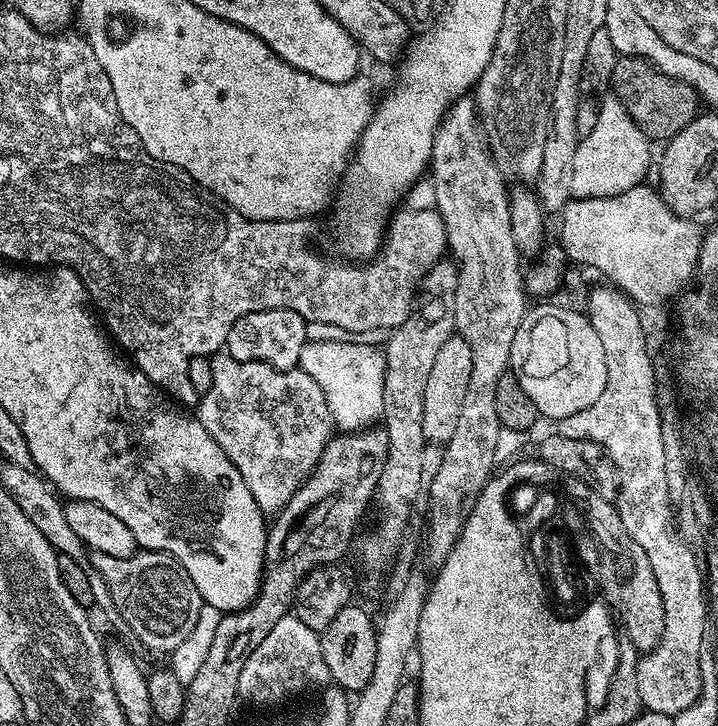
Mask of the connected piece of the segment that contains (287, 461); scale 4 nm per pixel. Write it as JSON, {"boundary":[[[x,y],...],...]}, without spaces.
{"boundary":[[[224,350],[215,353],[211,362],[214,382],[210,382],[210,390],[200,397],[198,418],[214,442],[222,446],[226,458],[234,462],[238,474],[242,474],[242,480],[246,486],[250,486],[250,494],[254,494],[254,502],[258,502],[266,514],[279,514],[308,479],[320,460],[322,450],[334,435],[326,394],[322,394],[318,382],[314,382],[314,378],[310,378],[310,374],[306,374],[299,366],[278,370],[262,362],[238,362]]]}

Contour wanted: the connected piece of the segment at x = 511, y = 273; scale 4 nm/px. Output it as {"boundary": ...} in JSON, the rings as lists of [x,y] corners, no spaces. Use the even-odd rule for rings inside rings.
{"boundary":[[[475,99],[455,100],[449,106],[447,114],[442,118],[434,134],[430,179],[437,194],[435,210],[446,226],[448,247],[460,269],[458,294],[454,294],[454,318],[456,332],[470,346],[470,354],[474,358],[474,370],[470,370],[470,387],[466,390],[465,400],[462,401],[462,414],[458,414],[458,426],[454,429],[454,438],[450,438],[443,447],[440,456],[441,465],[438,466],[433,484],[426,491],[427,498],[429,497],[432,501],[428,504],[428,546],[424,550],[424,556],[436,570],[444,565],[454,542],[458,542],[464,524],[474,510],[474,502],[478,502],[482,490],[492,479],[494,469],[497,467],[501,428],[496,409],[498,378],[502,378],[509,371],[510,342],[514,342],[514,334],[518,334],[518,326],[526,311],[525,269],[522,265],[520,266],[522,257],[511,233],[510,188],[508,184],[504,185],[503,175],[505,176],[505,173],[501,165],[492,155],[492,149],[488,147],[484,129],[480,127]]]}

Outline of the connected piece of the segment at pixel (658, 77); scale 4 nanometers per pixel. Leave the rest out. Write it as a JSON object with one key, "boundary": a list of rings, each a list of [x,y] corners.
{"boundary":[[[620,56],[610,81],[611,95],[622,102],[626,114],[647,134],[649,141],[667,142],[680,133],[701,111],[700,96],[686,82],[656,71],[646,60],[636,56]]]}

